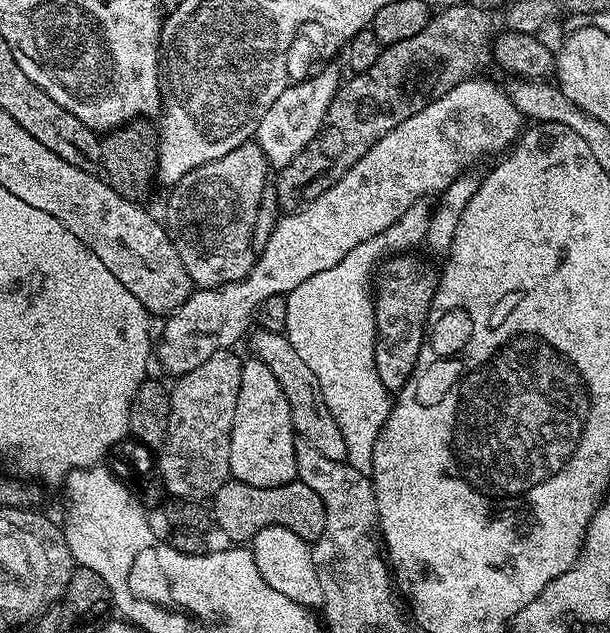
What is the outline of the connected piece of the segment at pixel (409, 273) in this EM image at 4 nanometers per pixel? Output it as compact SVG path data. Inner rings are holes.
M395 254L384 259L373 280L375 302L375 361L377 378L389 394L402 390L413 370L427 339L427 319L435 297L437 272L419 264L415 254Z

